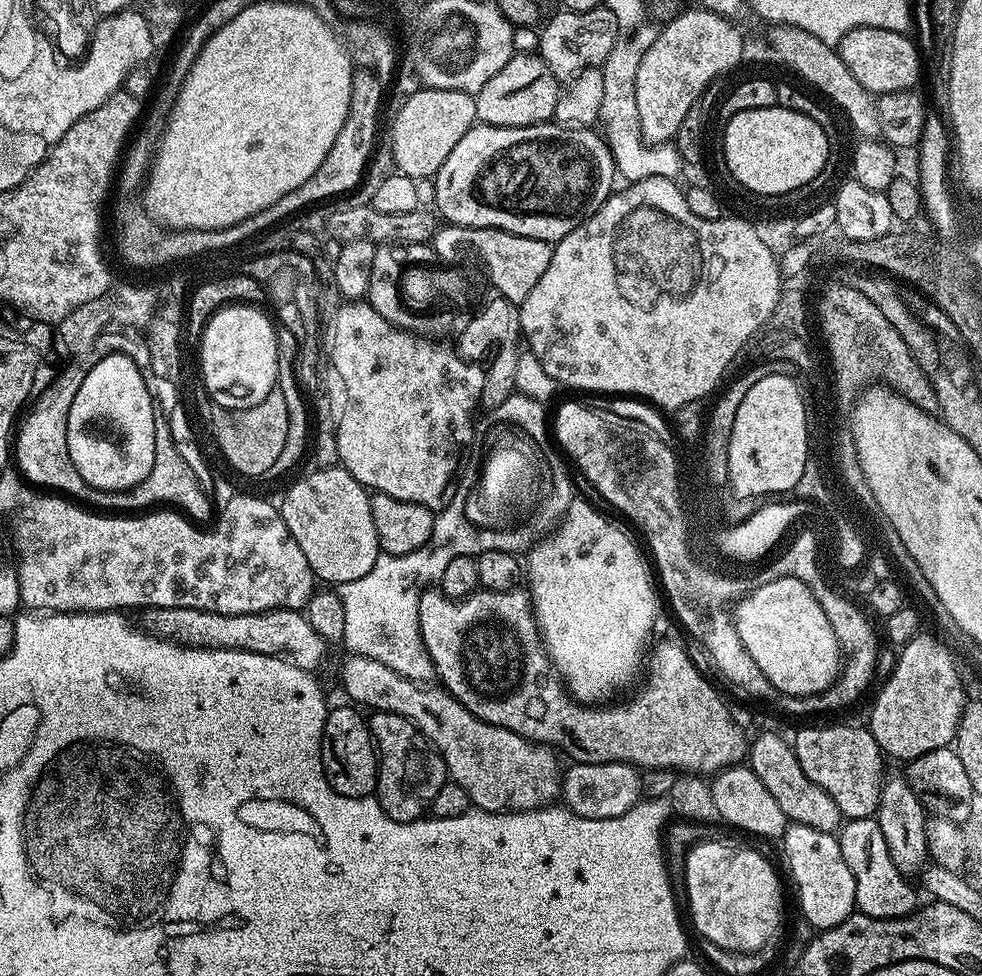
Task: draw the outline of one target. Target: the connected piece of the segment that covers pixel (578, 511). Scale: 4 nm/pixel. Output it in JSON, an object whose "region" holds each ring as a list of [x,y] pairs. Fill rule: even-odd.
{"region":[[[576,498],[554,531],[526,552],[526,580],[528,576],[532,583],[530,595],[544,645],[568,691],[581,702],[603,701],[603,696],[635,674],[640,650],[656,624],[657,585],[650,586],[644,577],[641,561],[645,553],[633,552],[625,537],[623,527],[611,524],[594,505]]]}

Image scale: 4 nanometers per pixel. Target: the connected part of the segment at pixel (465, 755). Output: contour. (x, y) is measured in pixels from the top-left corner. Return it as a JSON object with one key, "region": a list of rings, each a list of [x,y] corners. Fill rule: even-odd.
{"region":[[[355,654],[345,657],[340,684],[352,699],[349,701],[372,712],[389,712],[409,720],[439,752],[447,779],[451,783],[453,780],[479,811],[529,812],[555,805],[561,799],[561,757],[549,745],[535,744],[503,726],[479,720],[439,683],[411,680],[374,658]]]}

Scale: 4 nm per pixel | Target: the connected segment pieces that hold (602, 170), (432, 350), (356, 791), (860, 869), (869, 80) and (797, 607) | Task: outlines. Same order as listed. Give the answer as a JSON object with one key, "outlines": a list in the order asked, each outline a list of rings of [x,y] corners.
{"outlines":[[[[555,122],[521,128],[477,123],[450,150],[450,158],[436,171],[436,208],[441,217],[461,228],[497,228],[526,238],[555,242],[590,218],[608,201],[618,173],[605,137],[591,127],[561,126]]],[[[344,302],[341,305],[336,316],[331,317],[330,323],[336,328],[336,364],[340,364],[340,372],[344,372],[344,380],[348,380],[348,392],[352,392],[352,412],[344,416],[344,428],[336,430],[339,463],[357,482],[372,492],[390,494],[390,498],[398,498],[433,510],[440,510],[453,498],[450,489],[453,487],[454,477],[462,464],[460,455],[467,450],[468,443],[474,440],[472,411],[480,404],[480,395],[484,389],[485,369],[479,363],[461,360],[451,347],[443,348],[440,344],[427,344],[426,341],[419,340],[419,335],[396,328],[390,322],[386,322],[386,319],[376,313],[367,302]]],[[[329,707],[320,740],[320,764],[324,767],[329,786],[339,796],[371,796],[376,791],[376,745],[365,713],[359,707],[347,707]]],[[[873,817],[848,820],[841,827],[838,839],[842,858],[846,866],[850,866],[850,874],[854,874],[854,894],[859,915],[893,920],[899,916],[911,916],[917,911],[916,892],[908,885],[909,877],[894,866],[886,838],[882,838],[882,830]]],[[[851,28],[840,40],[838,51],[842,62],[850,66],[854,78],[862,82],[867,92],[906,92],[917,87],[916,79],[922,76],[922,61],[915,43],[908,41],[903,32],[885,28]]],[[[782,577],[767,581],[765,585],[741,596],[735,608],[734,623],[738,638],[775,691],[785,692],[783,695],[788,698],[819,696],[836,683],[842,667],[840,644],[834,638],[834,630],[830,626],[830,618],[826,618],[826,610],[818,606],[818,598],[814,598],[812,591],[798,578]]]]}

